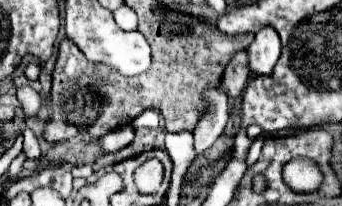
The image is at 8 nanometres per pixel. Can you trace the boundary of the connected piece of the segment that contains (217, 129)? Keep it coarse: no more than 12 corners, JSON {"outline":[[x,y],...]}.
{"outline":[[221,86],[209,88],[207,112],[193,132],[195,150],[215,144],[229,120]]}

